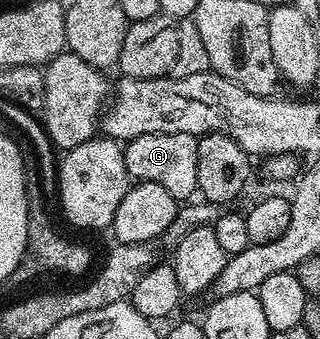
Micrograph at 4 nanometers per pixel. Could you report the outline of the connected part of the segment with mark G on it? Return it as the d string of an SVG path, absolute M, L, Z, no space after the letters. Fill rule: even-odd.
M142 133L142 137L127 140L123 148L129 180L162 185L162 189L166 189L166 193L170 193L170 197L174 197L177 201L191 200L197 194L199 144L199 138L190 133Z

